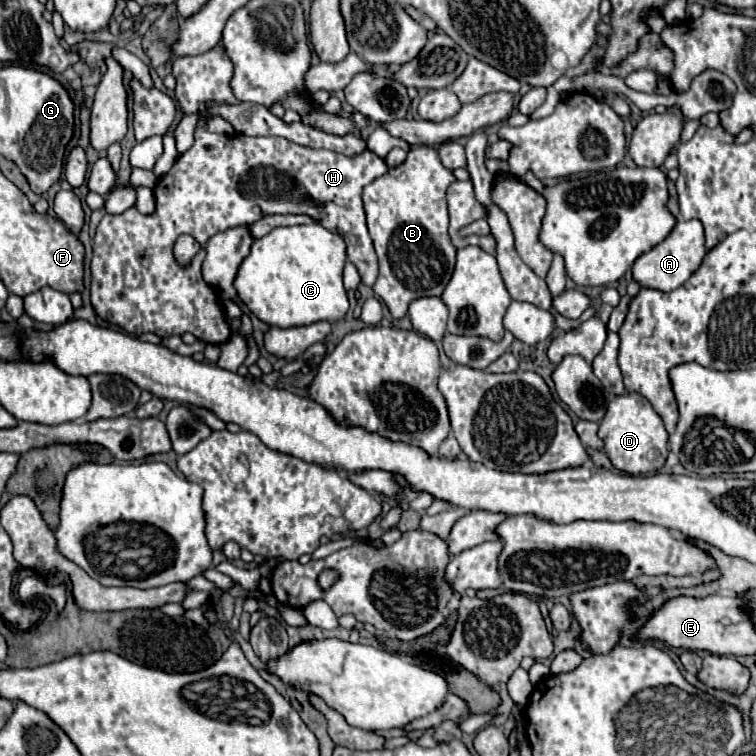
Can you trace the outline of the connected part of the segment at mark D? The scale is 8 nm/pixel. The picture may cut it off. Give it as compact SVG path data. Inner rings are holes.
M621 394L609 402L607 414L599 426L599 438L605 444L603 452L609 456L611 464L627 474L657 472L665 464L669 452L669 434L663 426L661 416L639 394Z

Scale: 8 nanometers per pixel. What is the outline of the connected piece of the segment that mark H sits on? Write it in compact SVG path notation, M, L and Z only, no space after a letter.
M199 122L195 130L195 144L177 158L173 168L167 172L167 180L165 176L161 176L153 188L155 212L141 214L135 208L129 208L119 216L107 214L97 226L91 260L91 304L97 316L123 328L131 336L151 332L165 338L191 332L195 338L207 344L227 342L231 336L231 326L227 324L217 292L201 276L205 248L201 248L199 256L195 256L193 262L183 268L177 266L173 258L173 244L181 234L191 234L201 246L205 246L205 242L213 234L233 226L253 224L255 220L259 220L259 216L267 214L307 214L319 220L327 230L341 234L347 242L347 256L361 274L361 282L373 286L373 282L377 280L377 256L367 232L367 218L361 204L361 188L371 184L377 176L383 176L385 172L385 160L373 150L365 150L359 156L347 158L331 150L299 146L279 136L251 138L243 134L211 134L203 128L203 122Z

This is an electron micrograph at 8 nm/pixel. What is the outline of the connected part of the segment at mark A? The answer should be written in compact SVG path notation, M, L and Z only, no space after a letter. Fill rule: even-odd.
M677 220L675 228L661 244L657 244L655 248L651 248L649 252L637 258L637 262L633 264L633 280L641 288L655 288L659 292L671 292L691 278L691 272L699 268L705 254L707 254L705 236L703 236L703 226L699 224L699 220L689 220L689 222Z

